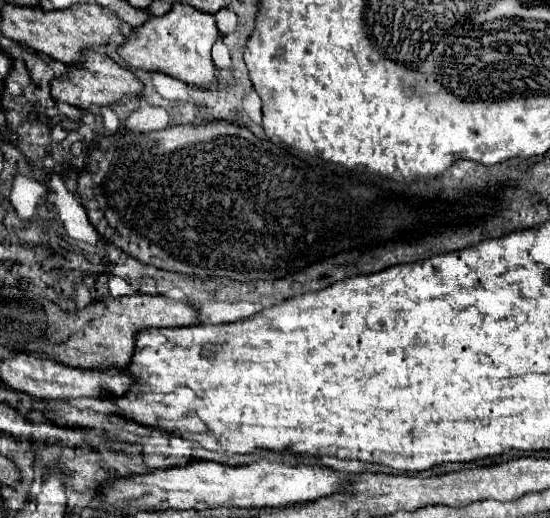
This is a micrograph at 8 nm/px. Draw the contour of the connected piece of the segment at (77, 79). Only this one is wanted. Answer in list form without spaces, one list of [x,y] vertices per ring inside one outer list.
[[[94,50],[94,52],[86,52],[86,60],[82,62],[82,68],[70,68],[70,72],[64,78],[52,80],[52,98],[88,110],[92,106],[112,106],[122,100],[136,98],[142,94],[142,88],[144,84],[130,70],[116,64],[100,50]]]

